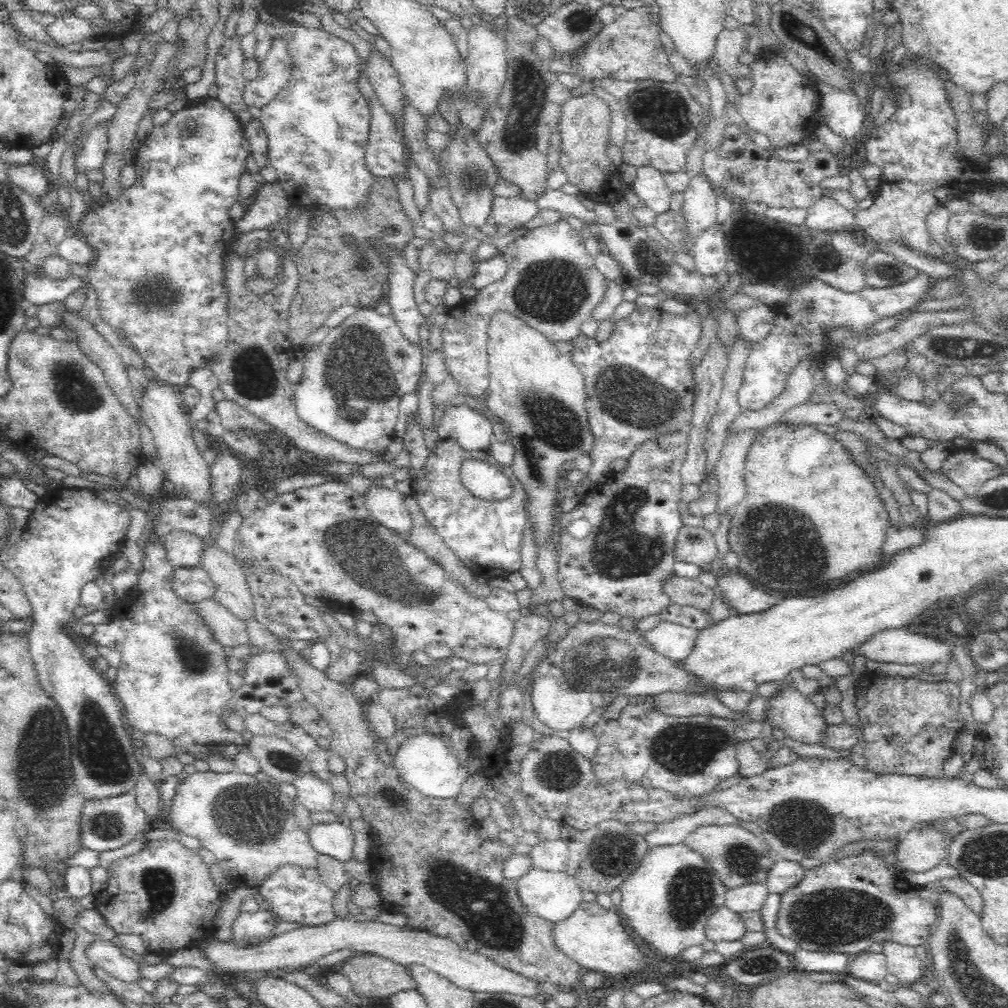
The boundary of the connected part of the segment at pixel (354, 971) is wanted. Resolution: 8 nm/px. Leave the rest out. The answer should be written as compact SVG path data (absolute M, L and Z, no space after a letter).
M355 954L335 967L335 972L350 981L352 993L377 1002L398 992L415 990L415 983L404 965L372 954Z

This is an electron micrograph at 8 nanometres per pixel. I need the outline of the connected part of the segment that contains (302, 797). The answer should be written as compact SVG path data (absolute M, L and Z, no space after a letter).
M311 772L294 776L291 783L296 789L298 800L309 811L317 813L333 810L331 806L333 790Z

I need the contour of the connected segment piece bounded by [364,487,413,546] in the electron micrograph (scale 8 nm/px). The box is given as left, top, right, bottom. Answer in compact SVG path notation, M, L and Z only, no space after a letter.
M372 487L364 500L365 506L373 513L376 521L412 546L413 519L403 498L404 496L397 490L387 492L387 490Z

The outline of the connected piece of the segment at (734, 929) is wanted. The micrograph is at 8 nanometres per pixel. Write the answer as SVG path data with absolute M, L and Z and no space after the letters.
M725 904L720 906L709 920L706 927L707 939L712 942L722 942L723 940L735 941L749 931L741 913L730 910Z

